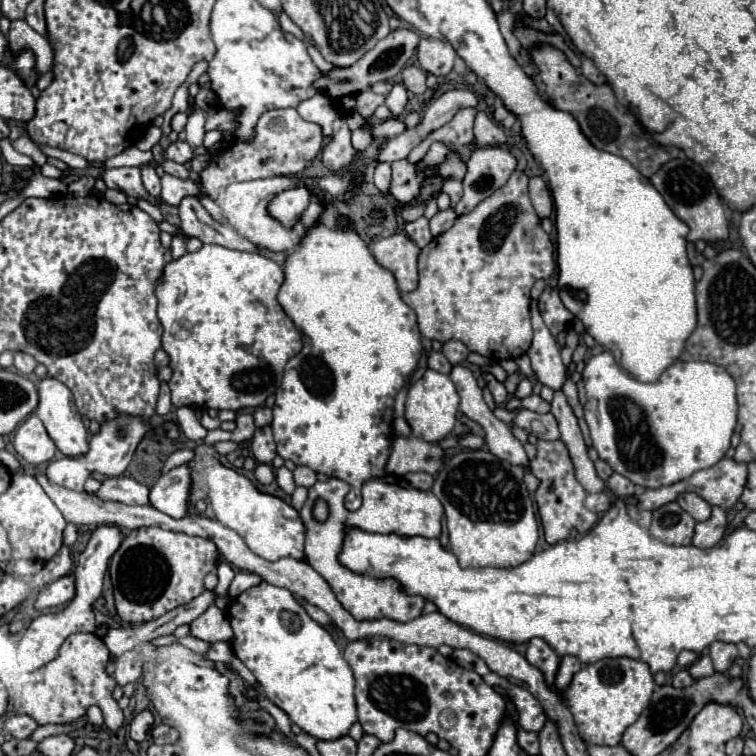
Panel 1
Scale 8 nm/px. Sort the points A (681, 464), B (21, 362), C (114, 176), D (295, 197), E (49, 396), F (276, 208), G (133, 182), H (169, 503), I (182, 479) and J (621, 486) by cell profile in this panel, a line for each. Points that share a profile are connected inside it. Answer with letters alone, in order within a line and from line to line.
A
B
C G
D F
E
H I
J

